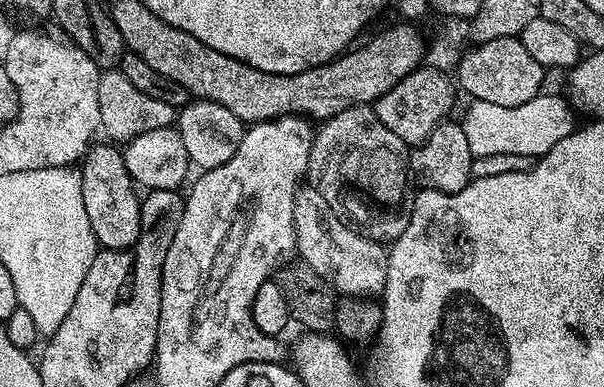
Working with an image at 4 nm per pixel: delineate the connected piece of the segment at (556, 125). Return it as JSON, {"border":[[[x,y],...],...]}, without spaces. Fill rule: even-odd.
{"border":[[[543,92],[537,94],[528,104],[520,104],[516,108],[504,108],[500,104],[488,104],[488,100],[471,101],[466,115],[460,118],[464,128],[464,136],[468,136],[468,148],[472,148],[475,158],[480,156],[528,156],[535,160],[542,157],[564,136],[576,129],[575,111],[569,101],[558,94]]]}

